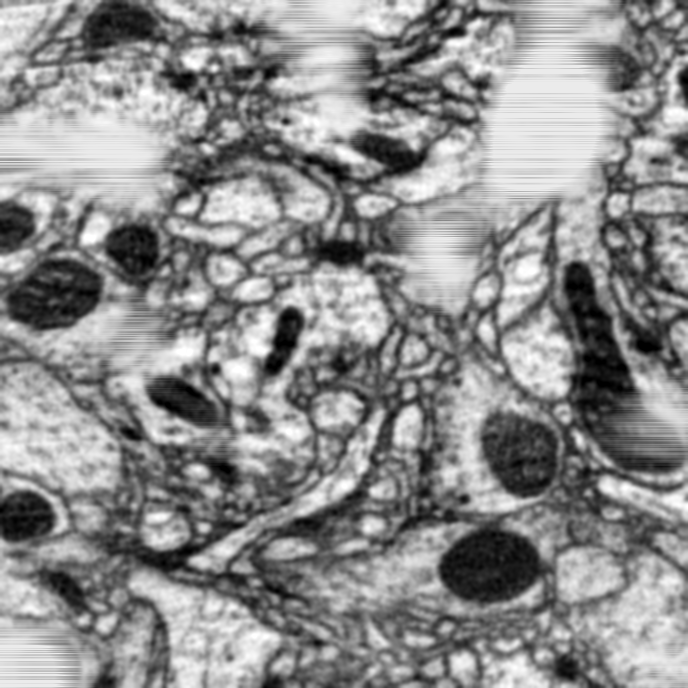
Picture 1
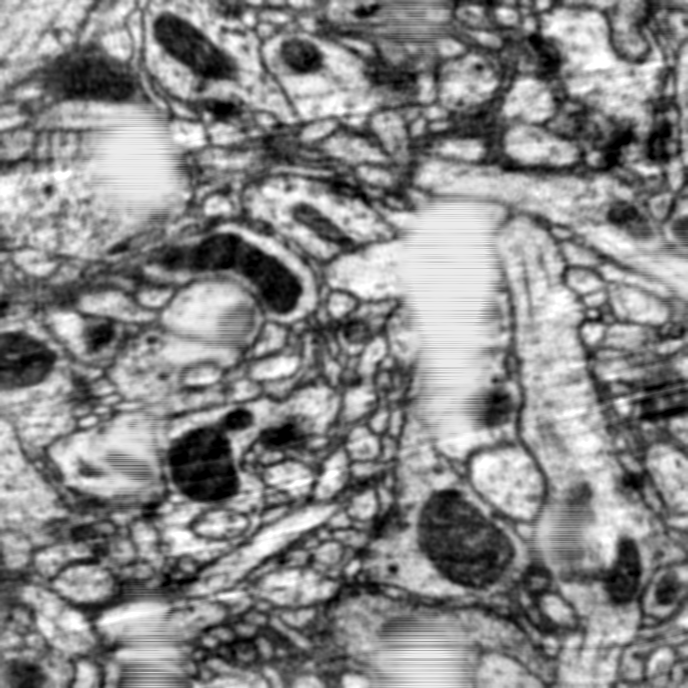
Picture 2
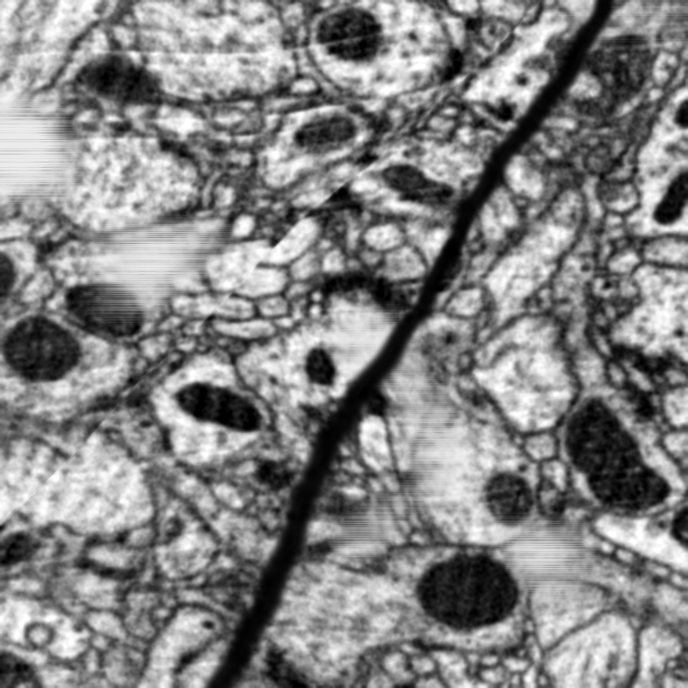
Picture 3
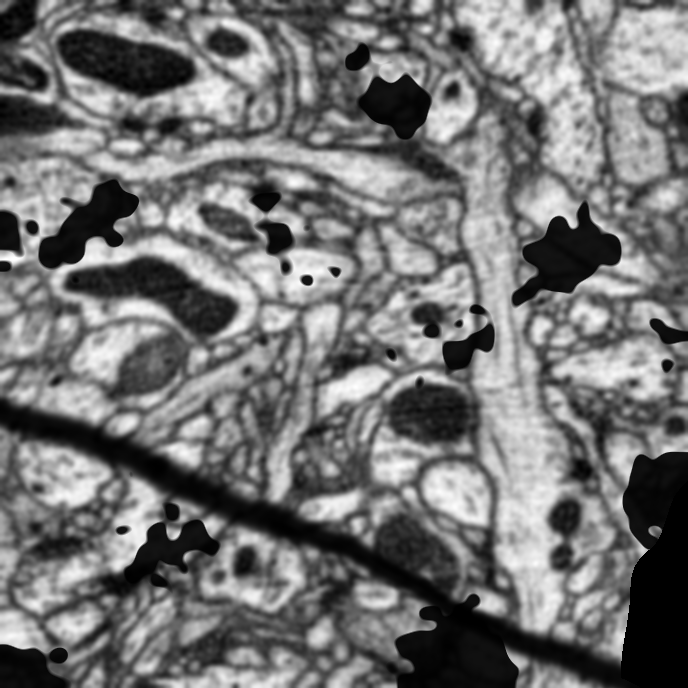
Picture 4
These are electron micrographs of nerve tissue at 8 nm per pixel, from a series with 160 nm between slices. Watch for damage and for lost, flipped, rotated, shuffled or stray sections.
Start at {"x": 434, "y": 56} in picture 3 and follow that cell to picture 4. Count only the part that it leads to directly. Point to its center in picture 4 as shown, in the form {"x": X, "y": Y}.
{"x": 244, "y": 49}

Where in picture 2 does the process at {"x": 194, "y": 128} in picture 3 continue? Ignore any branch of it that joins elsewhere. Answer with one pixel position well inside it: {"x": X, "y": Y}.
{"x": 184, "y": 135}

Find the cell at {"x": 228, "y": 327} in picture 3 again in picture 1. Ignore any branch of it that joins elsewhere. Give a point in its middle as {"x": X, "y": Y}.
{"x": 256, "y": 289}

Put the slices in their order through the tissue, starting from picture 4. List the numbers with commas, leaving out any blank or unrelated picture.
4, 2, 1, 3

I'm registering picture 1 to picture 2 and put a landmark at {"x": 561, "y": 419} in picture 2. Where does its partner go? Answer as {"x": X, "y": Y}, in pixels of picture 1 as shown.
{"x": 590, "y": 296}

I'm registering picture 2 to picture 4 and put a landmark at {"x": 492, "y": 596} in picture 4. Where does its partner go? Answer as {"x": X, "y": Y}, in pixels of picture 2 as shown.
{"x": 535, "y": 590}

